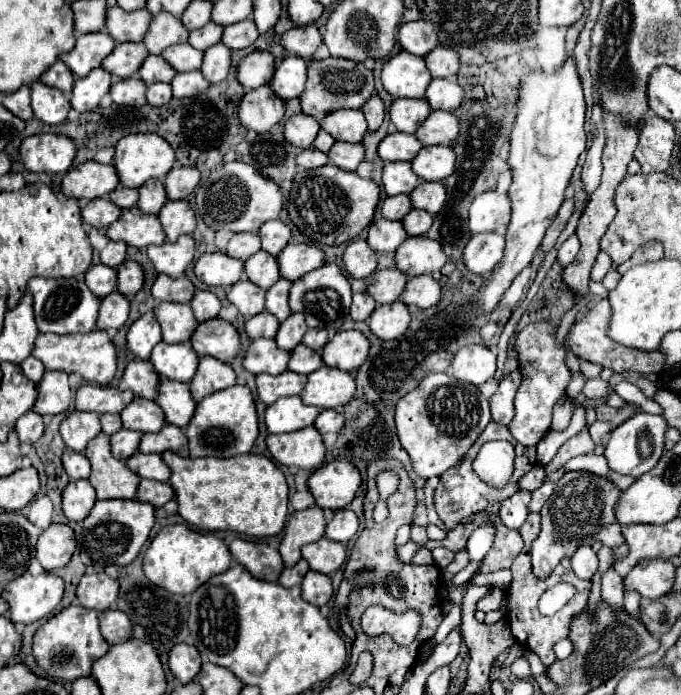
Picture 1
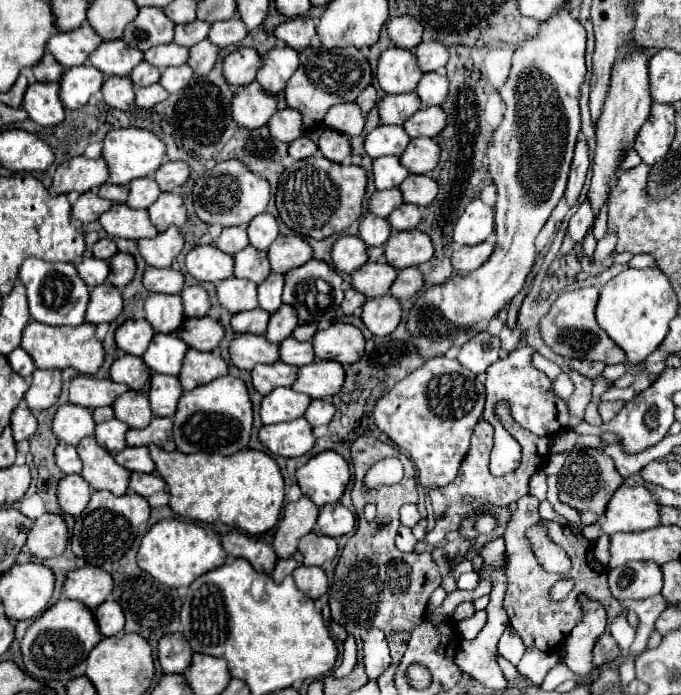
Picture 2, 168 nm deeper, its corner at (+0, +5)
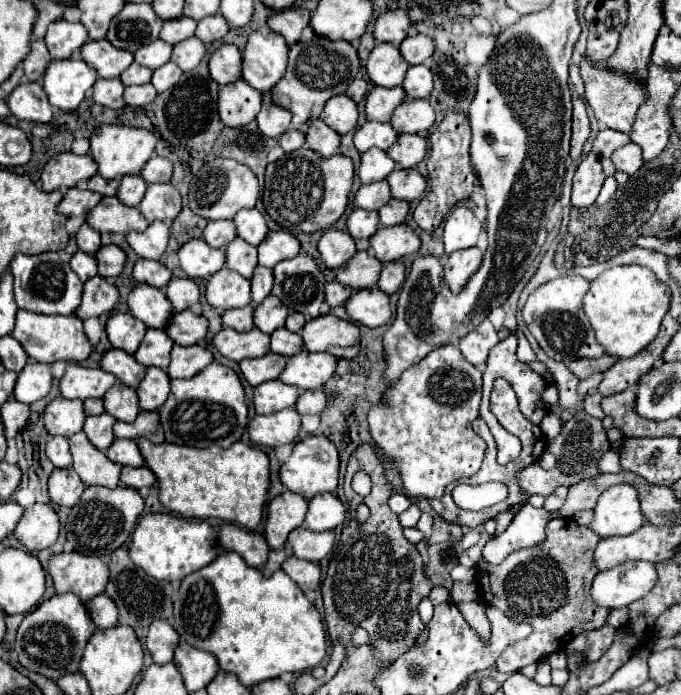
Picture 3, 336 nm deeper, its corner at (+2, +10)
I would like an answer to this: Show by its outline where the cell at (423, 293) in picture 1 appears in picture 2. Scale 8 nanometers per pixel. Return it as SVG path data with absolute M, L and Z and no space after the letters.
M405 268L399 272L397 280L393 282L391 286L391 294L395 298L399 298L401 302L413 298L421 288L425 286L425 280L423 280L423 274L417 270L417 268Z

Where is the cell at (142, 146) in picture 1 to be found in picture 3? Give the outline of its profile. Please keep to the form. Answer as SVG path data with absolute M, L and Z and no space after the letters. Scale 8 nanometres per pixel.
M101 125L93 131L89 141L91 141L89 155L95 159L99 167L97 173L107 179L119 179L123 175L137 175L143 169L143 165L153 155L157 137L147 129L135 129L125 125Z

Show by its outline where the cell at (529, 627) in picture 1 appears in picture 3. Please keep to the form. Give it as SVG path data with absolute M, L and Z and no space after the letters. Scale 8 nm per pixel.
M573 517L551 519L545 535L543 547L517 549L499 565L489 565L479 559L479 597L509 617L513 617L513 609L519 609L523 619L533 627L531 637L509 645L497 659L497 669L507 675L537 663L545 655L561 651L575 635L603 627L609 615L607 609L597 607L591 601L589 593L591 581L599 573L593 563L593 549L599 543L599 537L591 529L579 525Z

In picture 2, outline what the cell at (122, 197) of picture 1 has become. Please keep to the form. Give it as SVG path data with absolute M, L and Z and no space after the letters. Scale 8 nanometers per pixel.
M103 184L99 188L99 196L107 198L111 202L125 202L129 194L129 186L117 186L117 184Z

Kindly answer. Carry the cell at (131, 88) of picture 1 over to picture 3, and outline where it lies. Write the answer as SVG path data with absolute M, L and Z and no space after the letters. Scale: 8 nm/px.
M119 77L115 79L97 79L93 85L93 101L109 107L109 109L123 109L123 83Z

